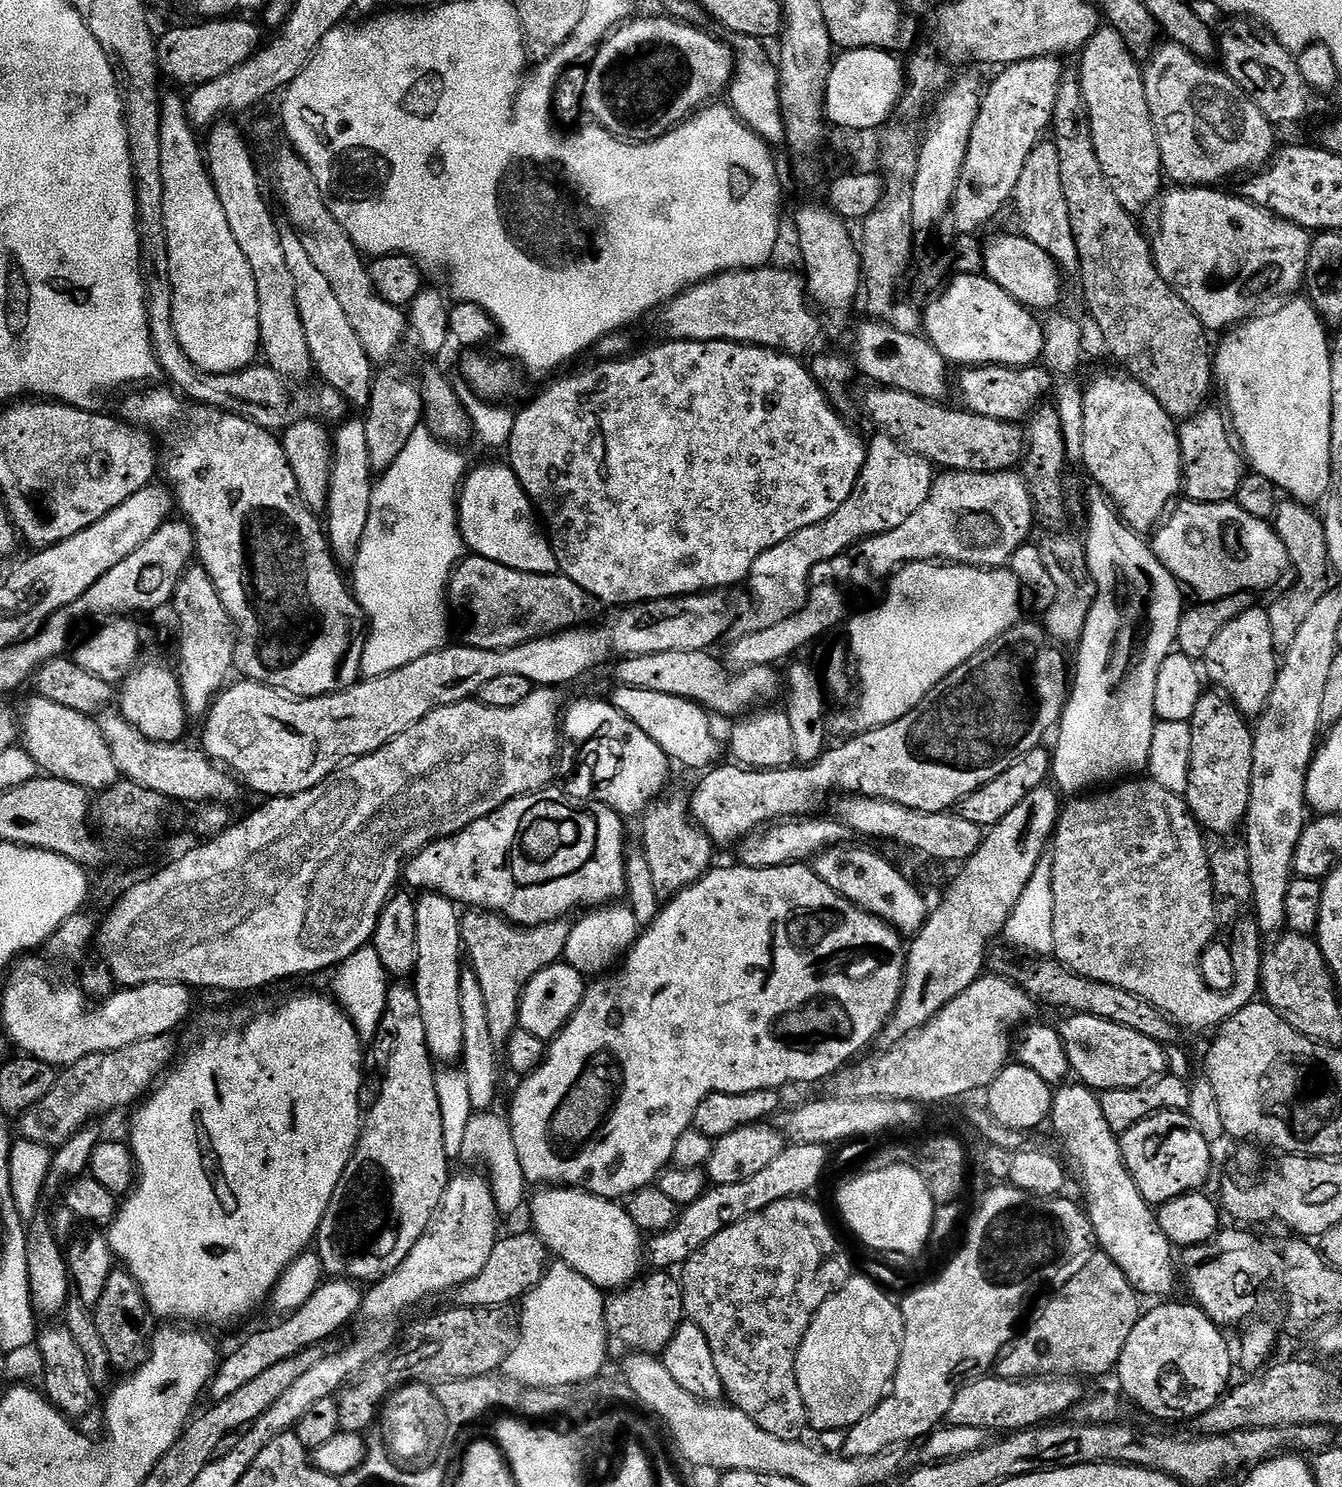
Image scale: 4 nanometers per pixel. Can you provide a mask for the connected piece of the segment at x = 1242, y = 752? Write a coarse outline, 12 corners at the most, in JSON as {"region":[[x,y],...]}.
{"region":[[1205,691],[1190,721],[1186,799],[1205,833],[1244,823],[1253,729]]}

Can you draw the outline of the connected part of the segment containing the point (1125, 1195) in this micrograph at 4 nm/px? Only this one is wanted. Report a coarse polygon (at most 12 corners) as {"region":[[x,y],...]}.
{"region":[[1100,1096],[1052,1097],[1050,1128],[1084,1179],[1099,1251],[1141,1297],[1178,1260],[1126,1170]]}

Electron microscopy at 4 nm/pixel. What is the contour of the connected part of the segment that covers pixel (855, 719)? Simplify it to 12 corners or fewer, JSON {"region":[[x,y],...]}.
{"region":[[905,564],[847,621],[857,733],[1021,623],[1007,567]]}

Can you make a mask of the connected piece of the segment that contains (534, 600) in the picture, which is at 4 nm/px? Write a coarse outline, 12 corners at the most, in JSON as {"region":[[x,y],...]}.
{"region":[[468,554],[448,602],[469,648],[502,650],[583,625],[566,575]]}

